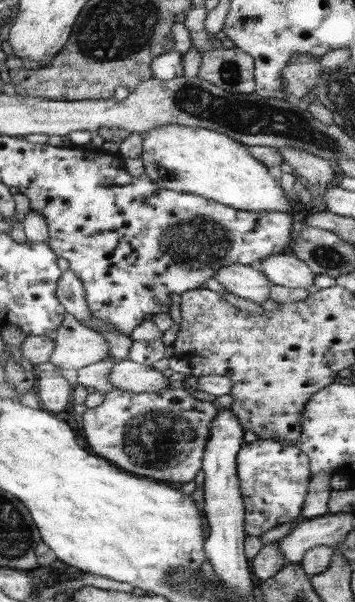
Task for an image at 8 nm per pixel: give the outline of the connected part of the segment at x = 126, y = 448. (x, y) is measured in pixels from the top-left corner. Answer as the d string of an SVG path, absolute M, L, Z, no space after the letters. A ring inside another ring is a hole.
M102 360L85 366L77 374L77 385L90 390L101 391L104 395L104 401L95 408L88 408L81 415L83 420L83 434L92 453L110 460L115 466L124 471L130 471L131 474L139 477L147 477L156 481L168 482L172 485L186 484L191 487L191 480L197 476L201 470L201 458L205 448L205 442L211 437L212 422L217 416L216 404L213 401L203 401L193 398L187 389L179 382L170 384L167 389L157 392L135 394L126 390L115 389L109 382L109 373L113 369L112 361Z

